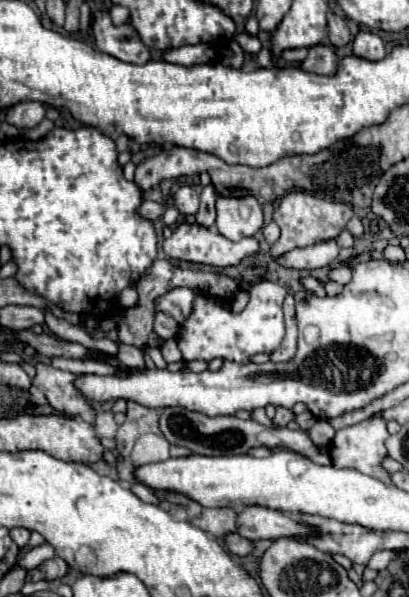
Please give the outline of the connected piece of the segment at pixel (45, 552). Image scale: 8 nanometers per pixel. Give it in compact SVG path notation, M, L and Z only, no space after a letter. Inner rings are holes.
M45 543L45 545L41 545L41 547L33 547L33 549L29 549L27 553L23 553L19 565L21 565L23 569L27 569L27 571L33 571L33 569L37 569L41 563L45 563L45 561L49 561L49 559L53 559L53 557L55 557L53 547Z

